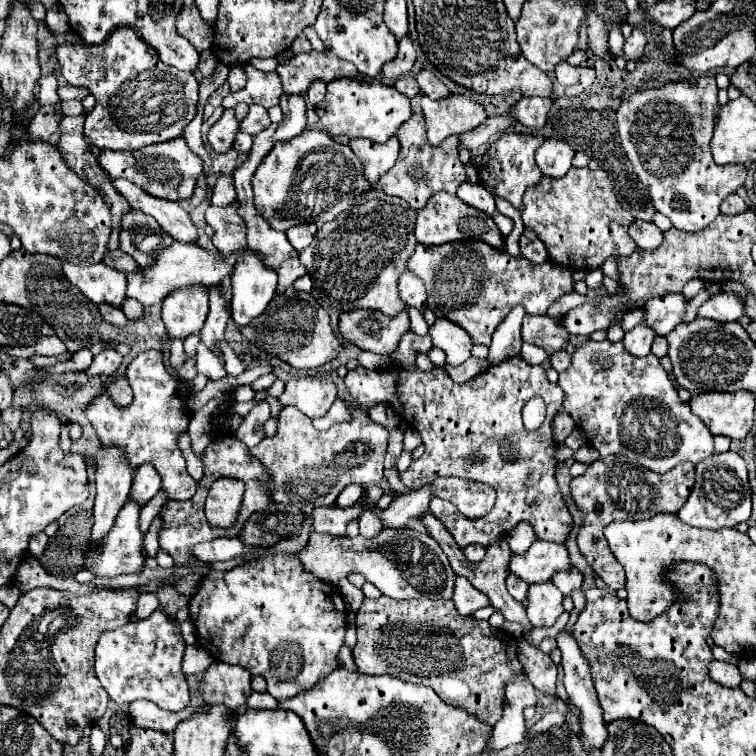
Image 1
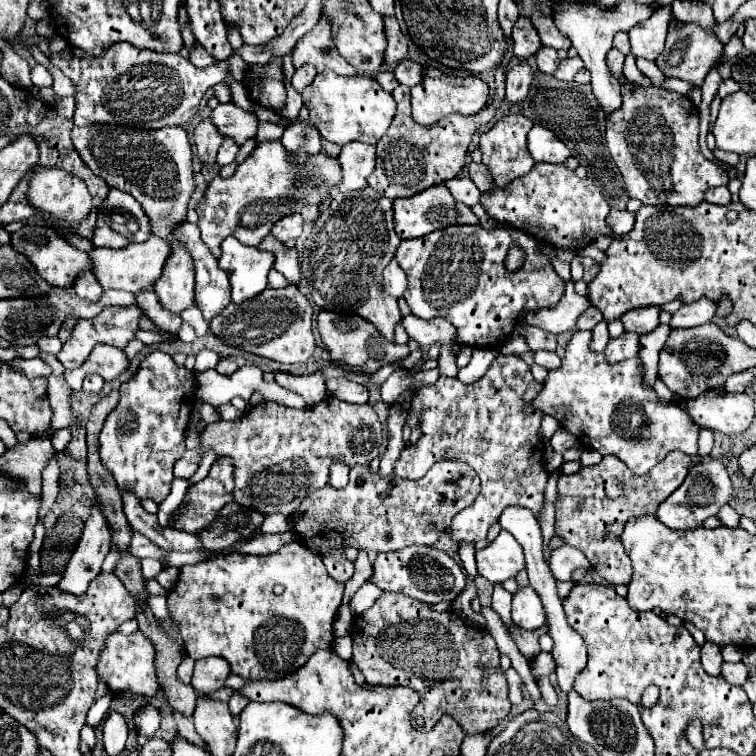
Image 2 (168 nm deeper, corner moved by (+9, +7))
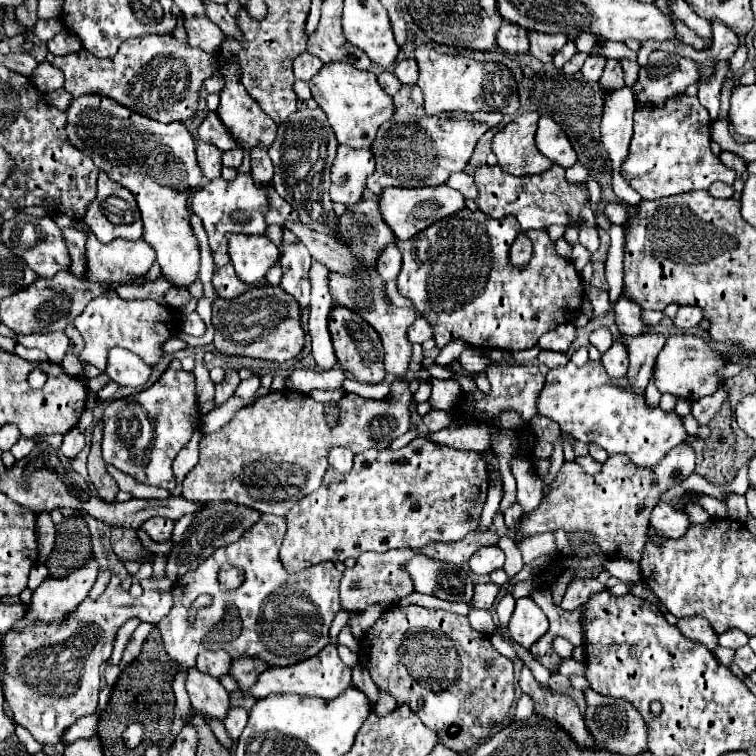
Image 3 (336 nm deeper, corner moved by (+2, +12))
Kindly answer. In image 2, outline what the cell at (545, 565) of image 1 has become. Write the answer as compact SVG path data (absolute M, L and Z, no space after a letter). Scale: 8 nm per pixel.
M501 529L497 539L489 547L477 551L475 559L477 573L491 583L501 583L525 569L523 549L505 529Z

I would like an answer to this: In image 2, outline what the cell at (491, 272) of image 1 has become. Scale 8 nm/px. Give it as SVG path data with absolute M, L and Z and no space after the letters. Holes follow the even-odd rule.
M481 225L445 227L419 239L401 241L397 249L397 263L405 271L409 281L403 299L411 307L411 313L421 319L433 319L433 317L447 319L457 329L455 341L469 347L499 347L515 331L521 313L555 307L565 293L565 281L553 271L549 257L539 251L539 241L517 229L495 227L491 231L485 231ZM513 243L521 245L527 253L525 265L515 273L507 271L503 263Z

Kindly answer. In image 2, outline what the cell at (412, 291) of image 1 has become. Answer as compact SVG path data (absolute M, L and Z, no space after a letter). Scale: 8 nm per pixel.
M395 259L385 267L385 273L383 273L383 289L385 289L385 293L389 293L395 299L399 299L403 295L403 291L407 289L405 271L397 265Z

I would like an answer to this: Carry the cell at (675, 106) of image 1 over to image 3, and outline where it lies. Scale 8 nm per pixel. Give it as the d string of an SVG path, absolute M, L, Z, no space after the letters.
M674 96L664 108L642 104L634 112L634 136L628 156L622 164L622 176L644 200L684 194L690 190L708 190L716 180L732 184L736 172L720 162L710 150L710 116L696 96Z

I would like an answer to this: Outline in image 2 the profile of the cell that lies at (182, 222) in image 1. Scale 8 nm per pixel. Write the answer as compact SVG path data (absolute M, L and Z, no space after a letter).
M185 221L179 229L175 229L175 237L185 243L195 261L195 303L203 311L203 317L211 321L231 303L229 277L201 241L197 225Z

